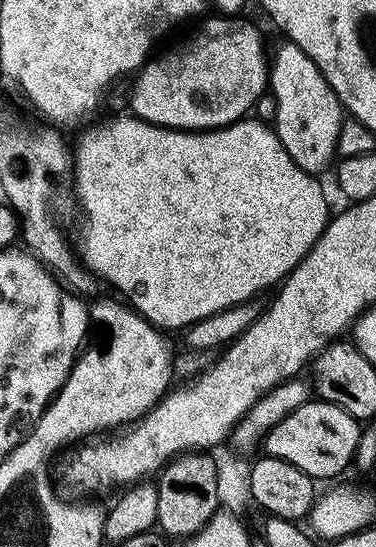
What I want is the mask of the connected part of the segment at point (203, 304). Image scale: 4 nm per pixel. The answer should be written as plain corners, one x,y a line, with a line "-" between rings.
132,114
124,115
117,116
114,120
105,120
102,124
90,123
84,129
86,132
78,138
77,148
75,144
71,184
73,180
74,186
77,187
76,203
77,200
81,203
81,212
85,215
85,229
81,232
79,256
94,276
104,283
106,280
111,287
118,288
122,292
120,295
128,301
134,311
149,320
154,327
160,330
168,330
167,328
185,330
209,315
227,310
234,304
247,303
260,297
263,294
260,292
280,285
323,234
326,224
331,219
331,211
329,212
329,200
325,197
320,182
317,181
320,179
316,175
304,172
293,161
291,154
287,154
287,150
281,145
276,131
268,123
257,118
242,118
226,128
187,132
179,128
164,128
158,124
149,124
146,120
138,120

